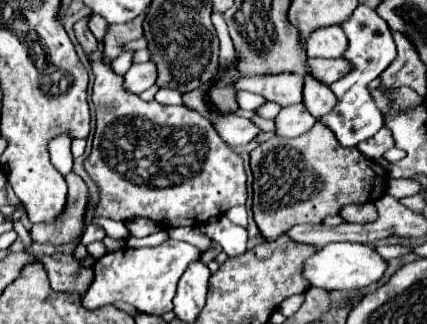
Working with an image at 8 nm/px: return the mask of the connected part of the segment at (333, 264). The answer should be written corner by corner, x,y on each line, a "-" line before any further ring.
329,243
319,249
319,253
311,255
305,261
303,277
313,285
313,287
323,287
329,291
351,291
351,289
365,289
373,283
377,283
387,269
387,261
379,257
379,253
361,243

